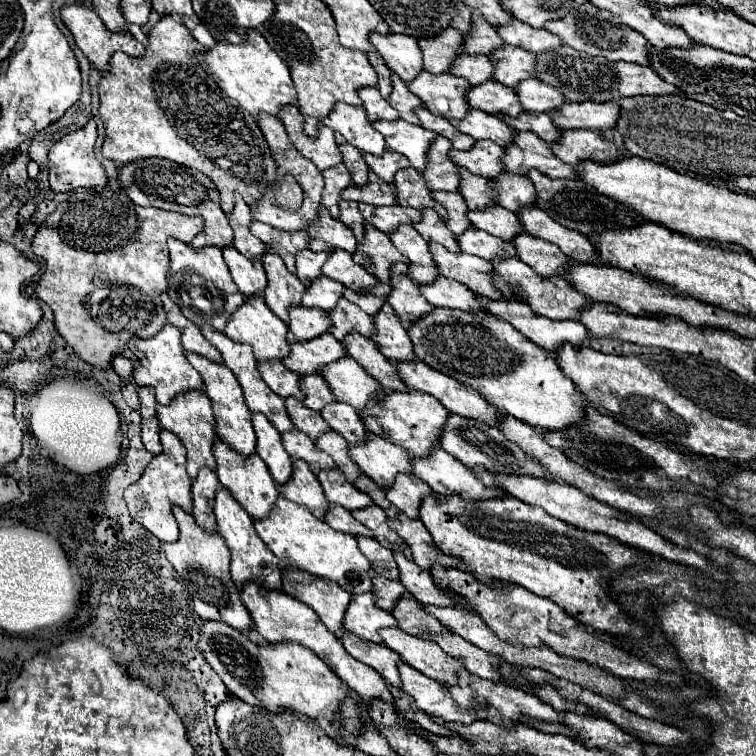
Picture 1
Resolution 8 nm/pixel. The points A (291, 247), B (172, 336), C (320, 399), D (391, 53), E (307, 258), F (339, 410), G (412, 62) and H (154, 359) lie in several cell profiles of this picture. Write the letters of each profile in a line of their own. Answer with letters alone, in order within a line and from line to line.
A
B H
C
D G
E
F

